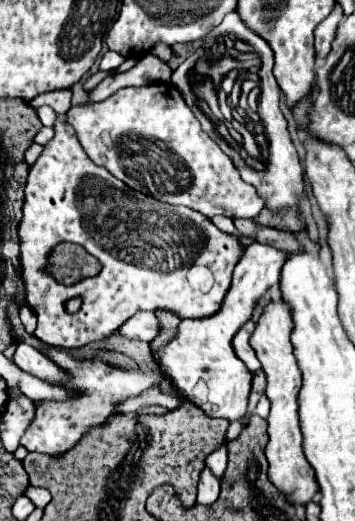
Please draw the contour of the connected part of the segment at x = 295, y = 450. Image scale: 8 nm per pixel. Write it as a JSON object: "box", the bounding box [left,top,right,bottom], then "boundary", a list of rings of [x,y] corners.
{"box":[249,300,317,504],"boundary":[[[277,300],[269,302],[263,308],[263,314],[259,322],[255,324],[255,330],[251,334],[249,344],[253,346],[263,372],[267,376],[267,388],[265,396],[271,402],[271,412],[267,416],[267,434],[269,442],[265,448],[265,456],[269,460],[269,480],[287,496],[291,504],[307,504],[317,492],[317,480],[313,474],[311,464],[307,462],[303,454],[303,434],[301,434],[301,424],[297,418],[297,402],[299,402],[299,390],[301,390],[301,370],[297,366],[297,358],[293,354],[293,344],[291,344],[291,332],[293,332],[293,320],[291,320],[291,308],[287,302]]]}

